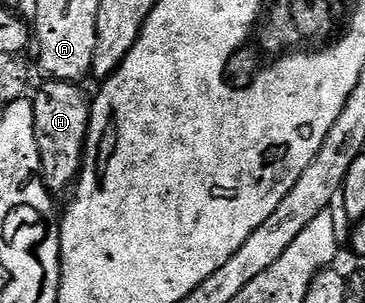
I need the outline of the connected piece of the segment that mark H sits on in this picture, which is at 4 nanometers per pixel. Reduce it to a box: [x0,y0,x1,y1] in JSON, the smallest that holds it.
[31,82,92,196]

